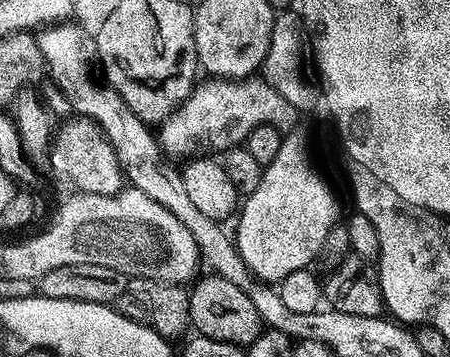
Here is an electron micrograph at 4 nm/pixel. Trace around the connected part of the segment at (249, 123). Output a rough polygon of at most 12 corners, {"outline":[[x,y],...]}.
{"outline":[[261,76],[210,77],[160,123],[166,155],[224,152],[294,108]]}

